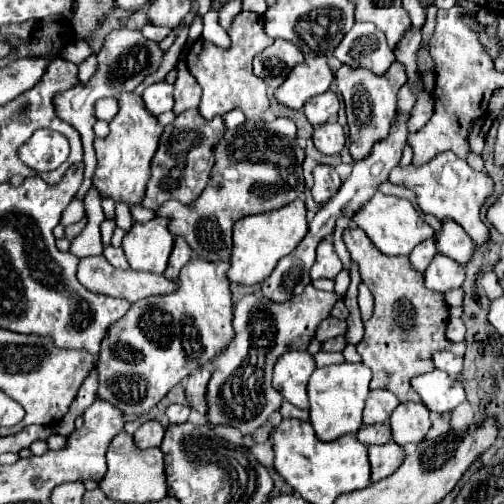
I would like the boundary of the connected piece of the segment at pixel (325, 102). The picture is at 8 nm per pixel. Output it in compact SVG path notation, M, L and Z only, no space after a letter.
M326 91L314 99L308 99L306 101L306 107L304 107L304 115L308 117L308 121L316 127L316 125L322 125L326 121L332 121L336 119L336 113L338 113L338 97L334 91Z

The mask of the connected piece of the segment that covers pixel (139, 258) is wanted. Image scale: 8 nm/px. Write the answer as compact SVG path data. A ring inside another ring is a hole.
M154 217L146 223L134 223L122 239L122 249L132 269L164 273L174 245L174 235L168 231L168 219Z

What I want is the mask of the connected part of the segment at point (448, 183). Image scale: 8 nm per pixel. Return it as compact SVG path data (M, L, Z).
M452 151L436 155L426 165L394 167L394 171L390 173L390 181L394 185L400 185L400 187L404 185L406 189L412 189L424 213L432 213L438 219L444 219L444 217L454 219L458 225L462 225L462 229L472 237L476 245L482 245L488 241L490 231L480 219L480 207L492 195L494 181L484 171L472 169L464 159L456 157Z

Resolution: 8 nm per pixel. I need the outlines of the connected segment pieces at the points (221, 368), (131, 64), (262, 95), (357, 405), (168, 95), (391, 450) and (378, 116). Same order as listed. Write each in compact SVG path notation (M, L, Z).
M308 285L302 295L282 305L272 305L262 295L244 295L236 303L234 339L228 343L226 351L212 361L214 371L206 387L210 425L230 425L244 435L264 425L282 405L282 395L272 389L272 367L276 359L288 351L308 349L310 339L316 335L316 327L330 315L336 301L336 293L324 293L312 285Z
M130 29L110 31L108 37L104 39L100 53L96 55L98 69L94 71L94 75L86 83L78 83L70 91L64 91L62 95L54 97L56 115L62 121L70 123L80 133L82 143L84 143L84 165L86 165L84 167L84 183L78 189L75 199L82 199L86 195L86 191L92 187L92 173L94 173L94 165L96 165L96 157L94 157L94 149L92 149L92 141L94 141L92 127L96 123L96 119L92 119L94 103L104 97L120 97L120 93L134 91L148 73L154 73L158 69L162 55L164 55L164 51L158 47L158 43L144 39L140 31L130 31Z
M242 11L232 19L232 25L228 29L232 45L228 49L216 47L214 43L206 43L206 39L198 39L192 43L188 55L186 55L186 67L188 71L196 77L196 81L202 85L202 101L200 101L200 113L204 119L212 119L216 115L224 115L236 107L240 107L246 115L246 119L260 117L268 107L268 87L262 83L260 77L254 75L252 71L252 61L254 57L270 47L274 39L270 39L264 33L264 23L260 15Z
M340 363L320 367L312 373L308 381L308 399L310 399L310 423L320 441L338 439L338 435L356 433L362 427L362 409L370 393L368 383L372 371L362 363Z
M158 81L158 83L144 89L142 99L146 103L146 109L158 117L160 113L172 109L172 103L174 103L172 93L174 93L174 85L166 83L166 81Z
M396 443L372 445L368 447L370 459L370 481L376 483L388 475L392 475L404 461L404 451Z
M394 63L386 73L374 75L372 71L366 69L354 69L342 65L336 71L336 81L338 81L338 91L344 97L346 105L346 115L348 115L348 127L350 127L350 155L352 159L364 159L372 145L378 139L384 139L390 131L390 123L396 115L396 95L398 89L406 83L406 69L402 63Z

